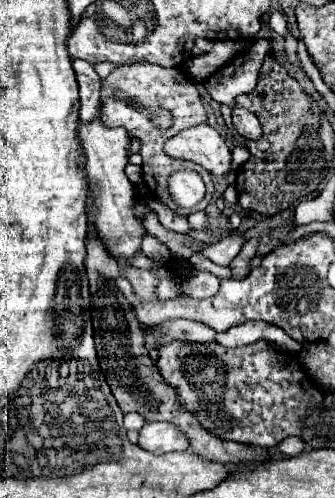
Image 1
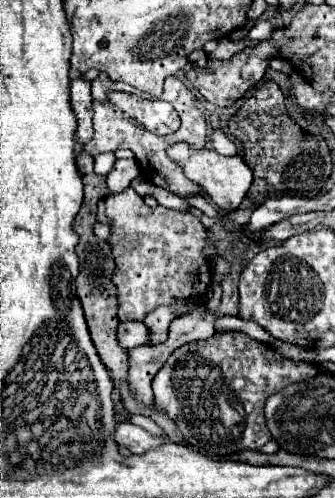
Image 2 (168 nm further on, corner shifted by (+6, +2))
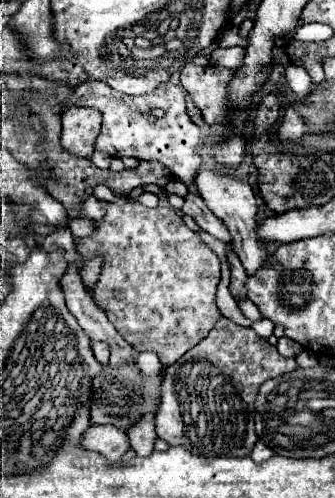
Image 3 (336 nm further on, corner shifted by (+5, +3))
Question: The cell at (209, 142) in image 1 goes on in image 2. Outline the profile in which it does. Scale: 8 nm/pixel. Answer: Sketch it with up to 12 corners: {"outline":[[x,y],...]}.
{"outline":[[168,146],[178,162],[222,210],[244,200],[252,170],[240,156]]}

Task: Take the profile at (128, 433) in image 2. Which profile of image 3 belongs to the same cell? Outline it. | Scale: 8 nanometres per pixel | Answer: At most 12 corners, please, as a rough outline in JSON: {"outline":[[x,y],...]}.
{"outline":[[91,425],[83,449],[117,463],[131,447],[127,433],[113,425]]}

